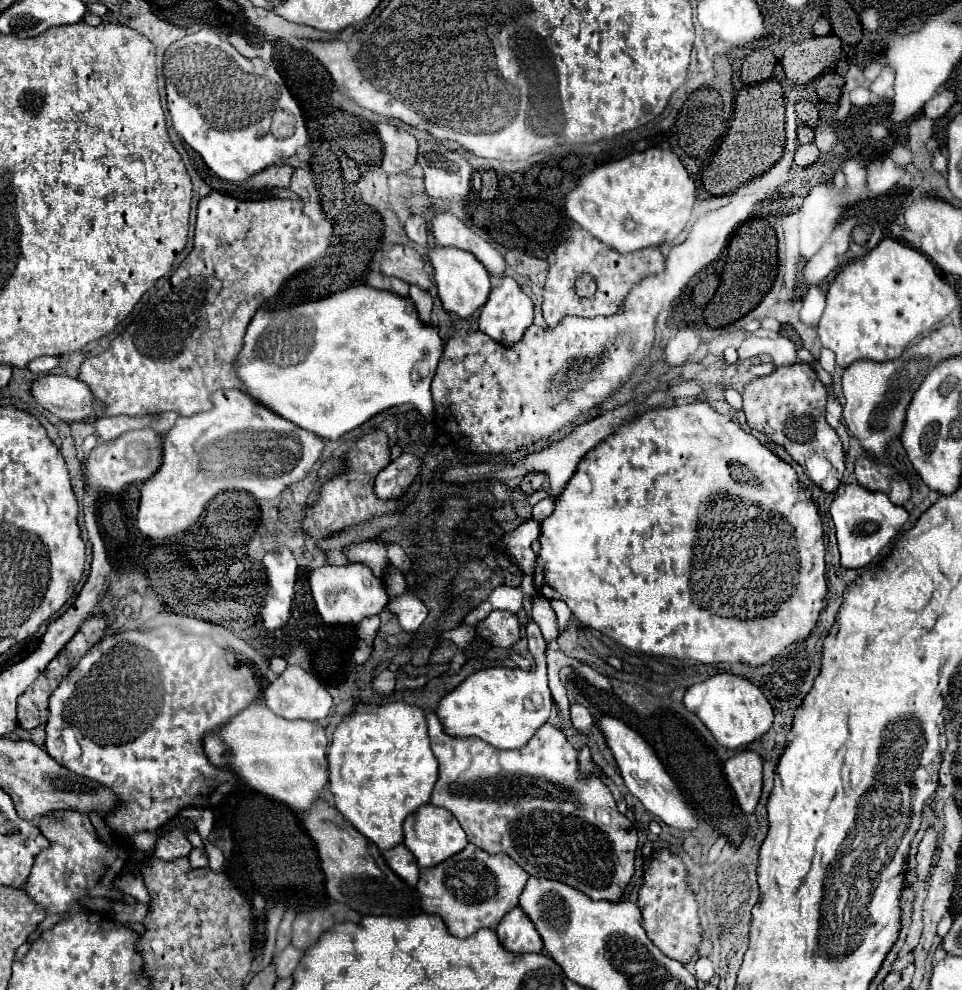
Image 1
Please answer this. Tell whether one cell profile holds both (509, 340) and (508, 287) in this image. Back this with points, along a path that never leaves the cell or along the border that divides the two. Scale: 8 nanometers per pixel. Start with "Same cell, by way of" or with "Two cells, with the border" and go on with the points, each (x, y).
Same cell, by way of (517, 332), (515, 294)

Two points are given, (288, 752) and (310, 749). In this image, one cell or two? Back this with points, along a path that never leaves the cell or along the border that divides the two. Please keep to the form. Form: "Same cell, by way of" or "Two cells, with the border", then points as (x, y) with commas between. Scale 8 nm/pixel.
Same cell, by way of (299, 752)

